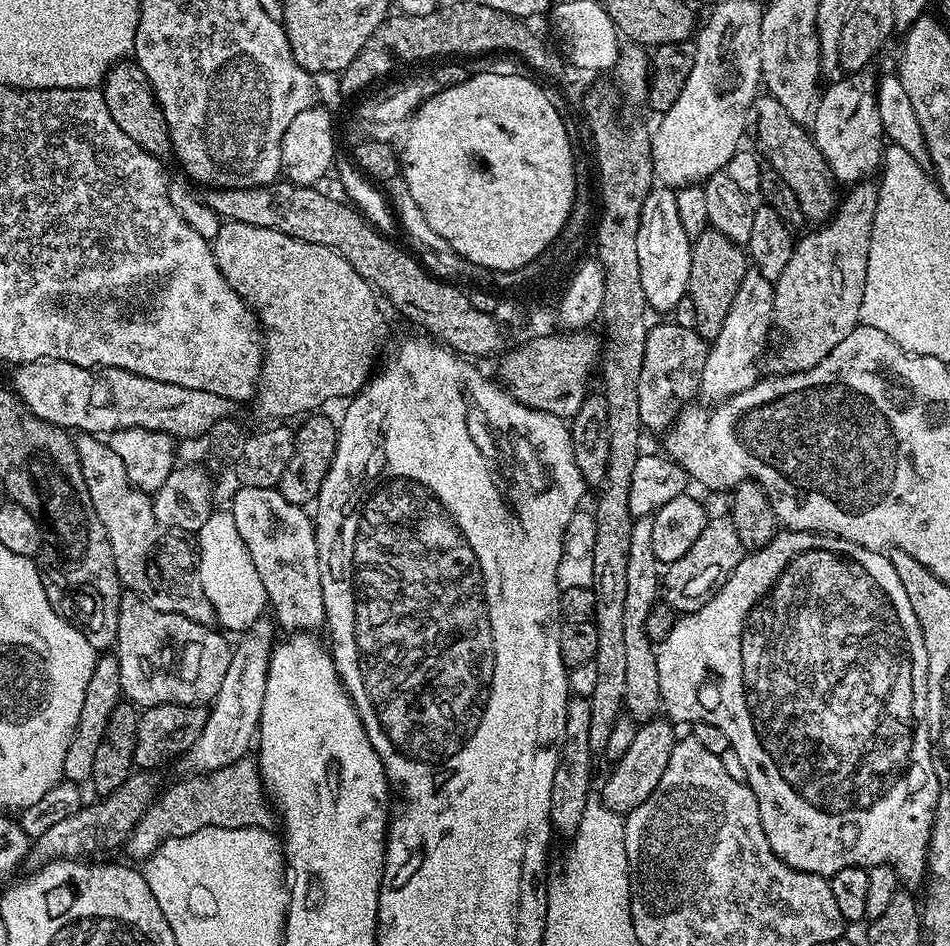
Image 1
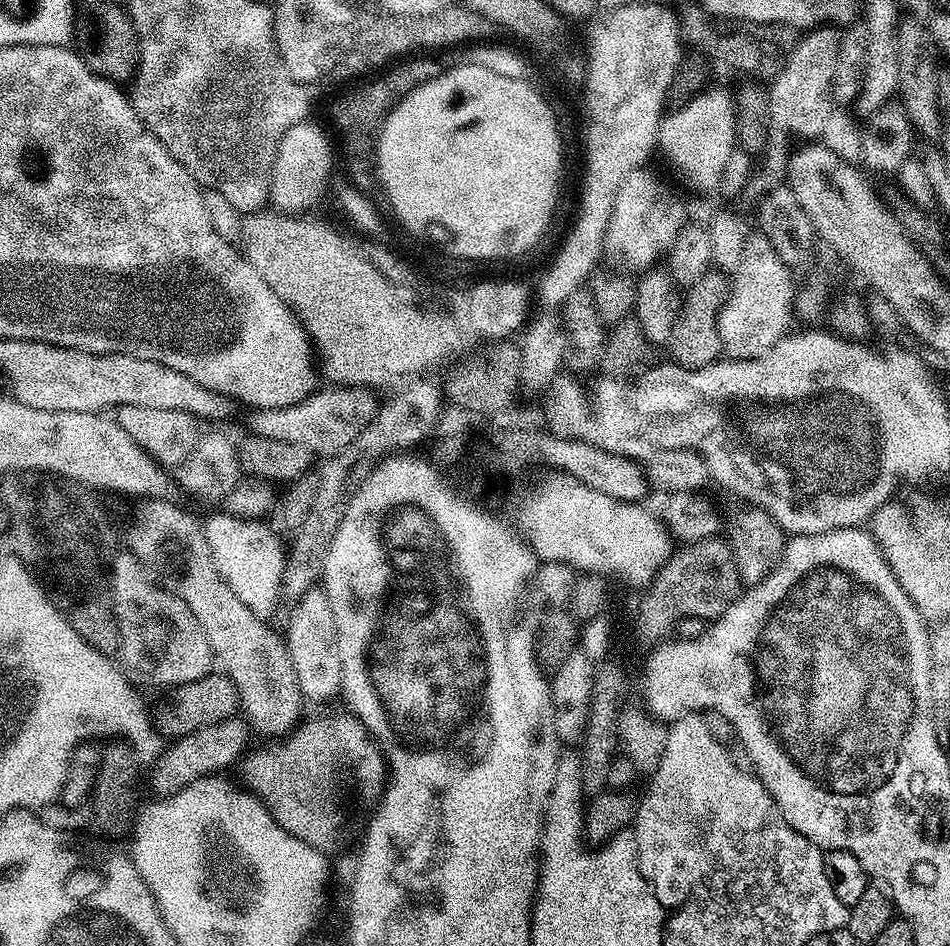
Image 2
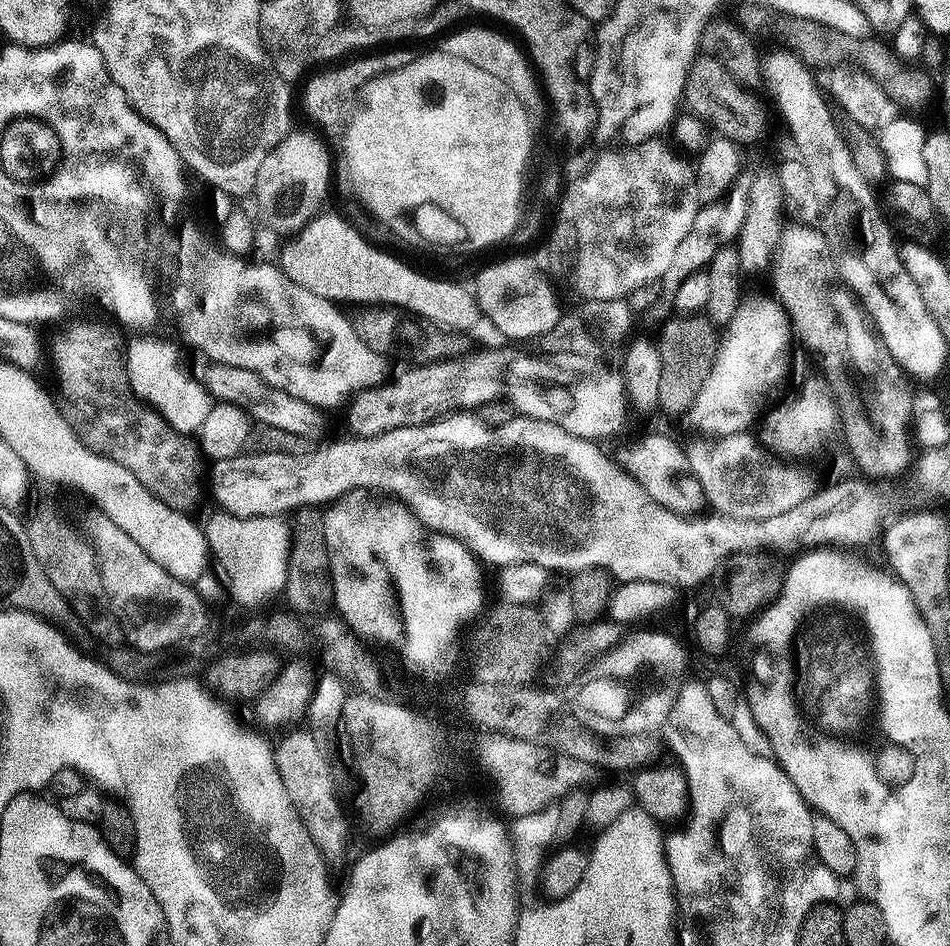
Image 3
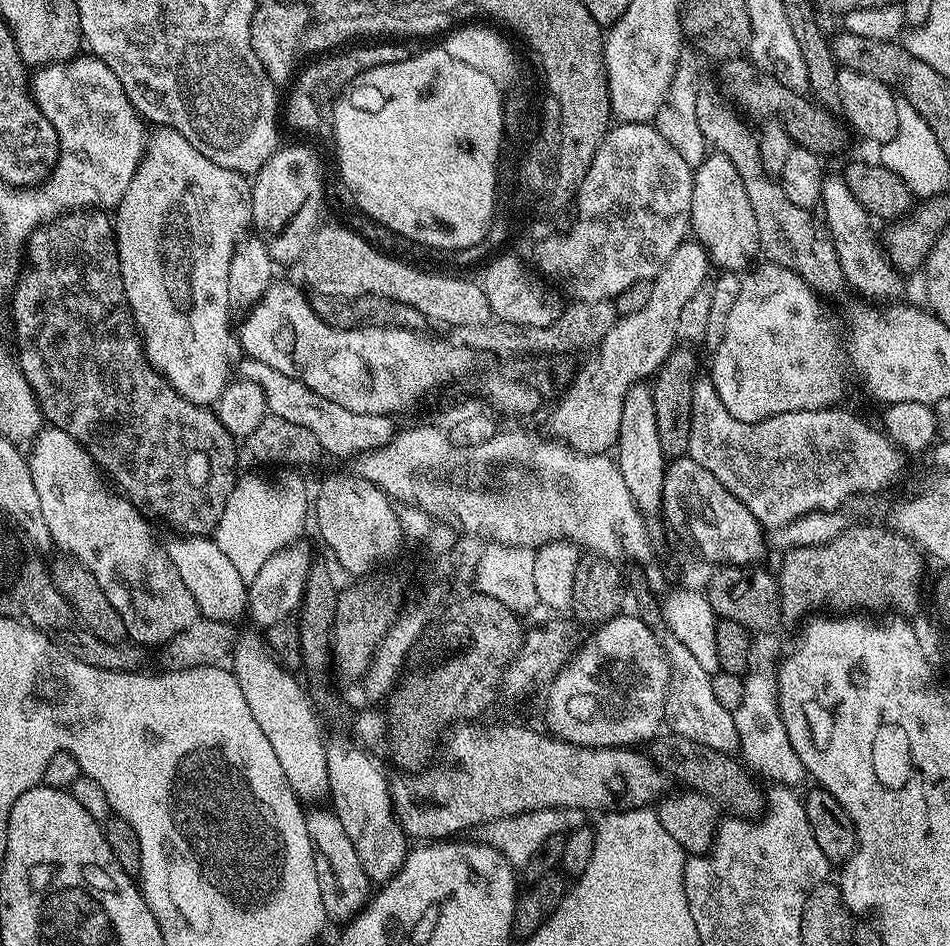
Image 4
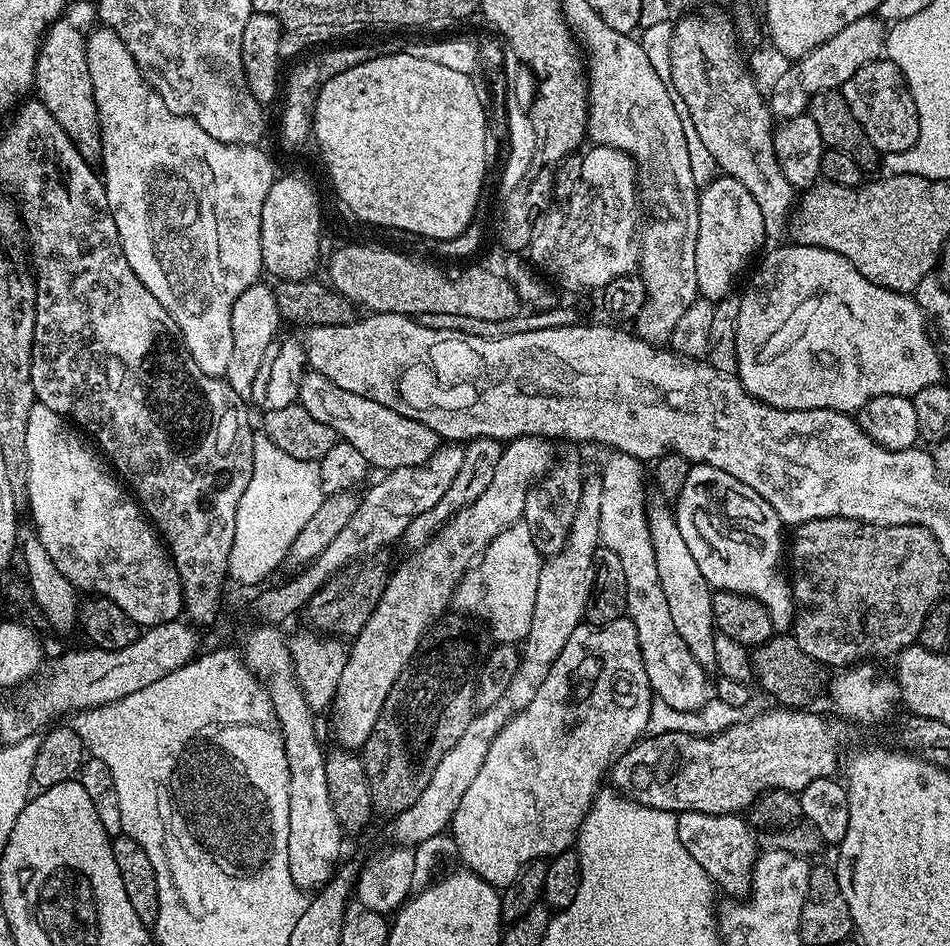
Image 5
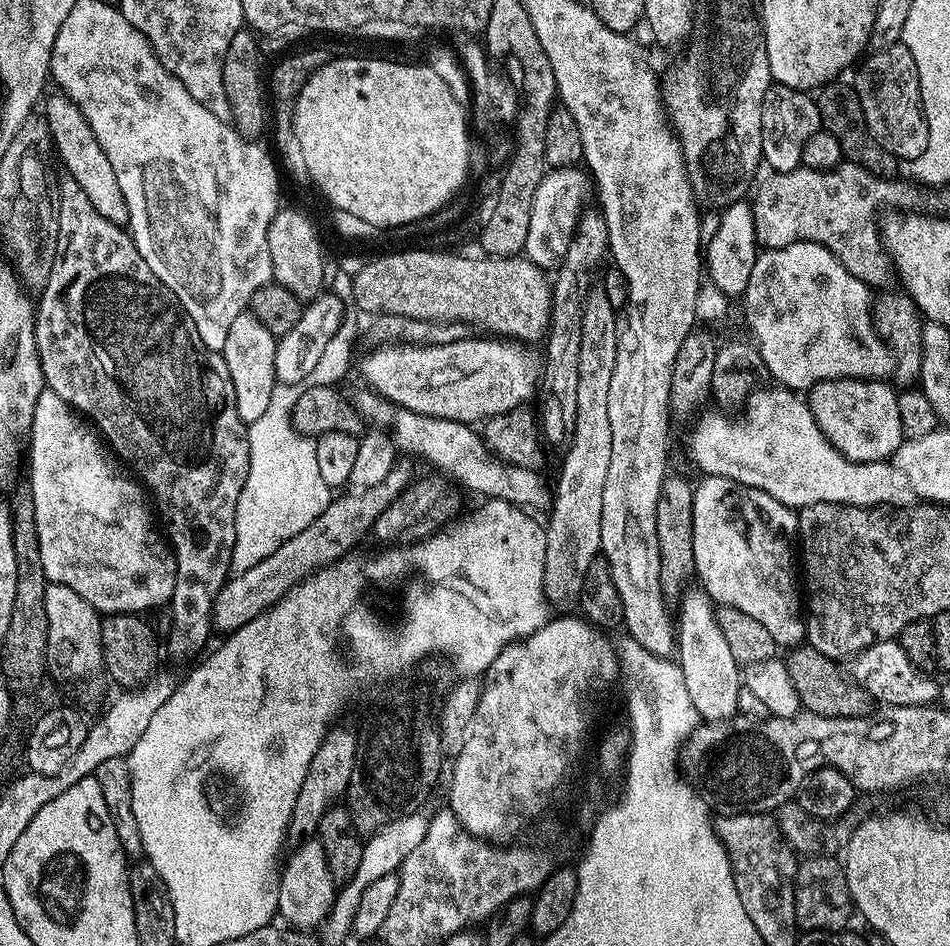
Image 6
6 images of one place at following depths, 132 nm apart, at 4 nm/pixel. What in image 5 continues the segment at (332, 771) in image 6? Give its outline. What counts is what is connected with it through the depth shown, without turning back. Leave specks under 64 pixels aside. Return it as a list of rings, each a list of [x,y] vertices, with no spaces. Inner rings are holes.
[[[519,436],[516,440],[507,441],[504,444],[502,458],[498,458],[498,466],[494,469],[494,478],[490,478],[490,486],[482,490],[482,495],[474,498],[470,506],[454,513],[433,536],[411,553],[413,556],[409,560],[402,561],[397,568],[395,565],[372,616],[366,622],[366,626],[362,626],[362,630],[351,641],[346,666],[342,666],[342,678],[338,678],[336,694],[331,701],[331,704],[333,703],[332,736],[340,743],[337,745],[341,749],[363,749],[366,738],[370,738],[370,730],[374,730],[374,722],[378,722],[382,714],[382,706],[390,690],[396,685],[396,679],[411,662],[425,632],[449,611],[450,601],[464,573],[479,560],[480,555],[490,546],[490,542],[494,542],[494,538],[502,534],[502,530],[506,530],[511,524],[521,523],[528,488],[543,477],[554,463],[552,448],[548,444],[551,443],[539,436]]]

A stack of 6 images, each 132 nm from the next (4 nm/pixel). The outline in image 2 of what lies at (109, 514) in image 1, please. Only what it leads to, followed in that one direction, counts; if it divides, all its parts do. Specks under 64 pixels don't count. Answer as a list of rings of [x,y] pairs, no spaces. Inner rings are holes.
[[[141,499],[140,504],[133,510],[132,516],[136,521],[128,528],[127,551],[131,552],[145,569],[154,577],[157,584],[167,592],[172,592],[186,606],[190,606],[190,614],[198,618],[198,626],[206,634],[206,642],[210,642],[215,663],[223,675],[232,680],[239,696],[239,707],[242,716],[250,725],[251,731],[256,732],[260,738],[283,738],[301,723],[300,704],[302,697],[298,678],[294,674],[294,662],[290,662],[288,645],[272,628],[267,628],[265,621],[241,602],[234,590],[226,586],[221,578],[220,571],[214,566],[214,558],[210,554],[210,542],[206,542],[204,525],[195,520],[184,508],[178,508],[167,500]]]

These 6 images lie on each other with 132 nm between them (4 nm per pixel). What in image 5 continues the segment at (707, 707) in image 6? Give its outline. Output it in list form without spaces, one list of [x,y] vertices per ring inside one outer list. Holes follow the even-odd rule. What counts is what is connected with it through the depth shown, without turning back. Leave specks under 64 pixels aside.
[[[655,499],[647,501],[648,525],[654,546],[654,563],[658,566],[658,582],[662,584],[662,594],[666,594],[666,602],[670,606],[670,619],[674,621],[678,634],[682,634],[682,642],[686,642],[690,654],[694,654],[698,663],[705,666],[715,665],[714,642],[718,633],[712,623],[714,589],[706,582],[706,578],[702,578],[698,562],[694,562],[686,541],[682,539],[682,530],[678,530],[675,511],[663,499]]]

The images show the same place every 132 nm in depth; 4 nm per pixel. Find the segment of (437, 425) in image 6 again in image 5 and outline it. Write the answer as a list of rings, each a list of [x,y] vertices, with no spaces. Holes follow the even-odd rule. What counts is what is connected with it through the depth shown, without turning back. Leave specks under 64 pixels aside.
[[[305,371],[300,383],[298,403],[318,422],[326,422],[343,443],[354,446],[362,458],[373,469],[389,470],[398,467],[418,467],[425,465],[431,455],[442,444],[442,437],[430,426],[422,422],[414,422],[414,418],[406,418],[386,406],[382,402],[370,402],[370,398],[362,398],[362,394],[350,394],[350,390],[342,390],[342,386],[334,386],[326,374]]]

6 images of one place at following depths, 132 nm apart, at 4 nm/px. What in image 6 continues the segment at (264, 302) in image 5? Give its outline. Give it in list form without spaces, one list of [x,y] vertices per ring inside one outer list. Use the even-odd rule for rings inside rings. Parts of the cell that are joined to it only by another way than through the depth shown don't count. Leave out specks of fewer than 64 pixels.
[[[245,310],[242,314],[238,314],[238,318],[234,318],[234,322],[230,326],[229,334],[226,337],[226,346],[223,350],[223,358],[226,362],[226,370],[230,370],[230,382],[234,382],[234,402],[238,402],[238,418],[242,418],[244,424],[250,425],[258,422],[258,418],[262,418],[262,414],[266,414],[266,406],[270,406],[270,394],[274,394],[277,386],[276,371],[274,370],[274,354],[276,353],[277,337],[270,334],[270,330],[266,330],[266,326],[262,326],[262,322],[258,322],[258,318],[254,316],[251,310]]]

